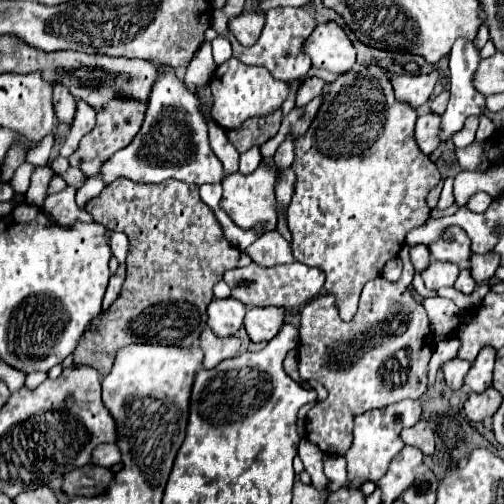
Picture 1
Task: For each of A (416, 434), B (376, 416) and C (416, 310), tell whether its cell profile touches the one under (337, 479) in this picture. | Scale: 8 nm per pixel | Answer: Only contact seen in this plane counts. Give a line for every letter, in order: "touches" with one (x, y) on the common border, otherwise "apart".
A: apart
B: touches (347, 470)
C: touches (334, 454)

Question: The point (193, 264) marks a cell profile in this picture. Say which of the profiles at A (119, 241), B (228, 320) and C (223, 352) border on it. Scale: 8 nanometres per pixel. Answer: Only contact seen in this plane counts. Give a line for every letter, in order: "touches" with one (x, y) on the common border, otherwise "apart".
A: touches (129, 243)
B: touches (207, 314)
C: touches (199, 336)

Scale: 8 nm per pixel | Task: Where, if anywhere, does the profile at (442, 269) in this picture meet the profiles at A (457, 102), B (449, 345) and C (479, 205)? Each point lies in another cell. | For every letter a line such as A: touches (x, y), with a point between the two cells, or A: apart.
A: apart
B: apart
C: apart

